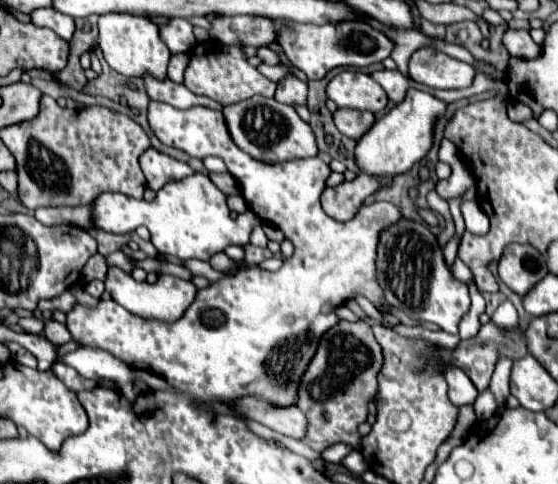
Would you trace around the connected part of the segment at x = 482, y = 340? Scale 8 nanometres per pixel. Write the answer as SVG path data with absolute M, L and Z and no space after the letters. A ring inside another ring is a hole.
M493 323L483 325L475 339L461 341L459 347L453 349L453 351L439 349L441 361L443 363L453 361L457 367L461 367L469 375L469 379L473 381L473 385L477 387L479 393L483 393L489 387L489 379L491 379L491 373L493 373L493 367L495 367L495 359L499 359L499 353L507 353L513 359L519 359L519 357L523 357L527 353L527 349L525 349L525 341L523 341L523 337L519 333L503 333Z

